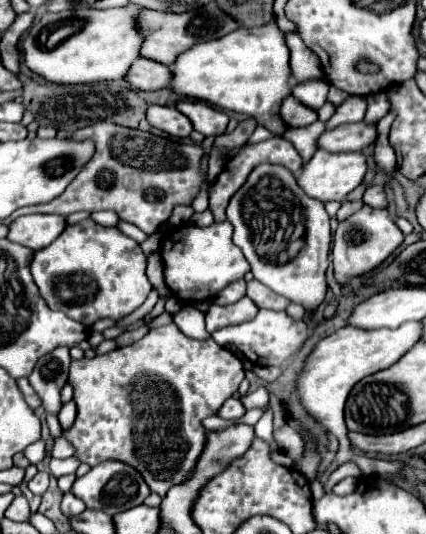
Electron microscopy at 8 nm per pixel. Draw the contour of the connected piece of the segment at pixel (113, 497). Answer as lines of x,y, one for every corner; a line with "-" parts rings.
104,461
98,467
92,467
90,473
86,473
84,477
74,481
70,491
78,499
82,499
88,509
104,511
108,515
122,513
122,511
126,511
130,507
136,507
136,505
144,503
144,499
150,495
150,489
144,483
142,475
136,469
132,469
130,465
124,465
120,461

